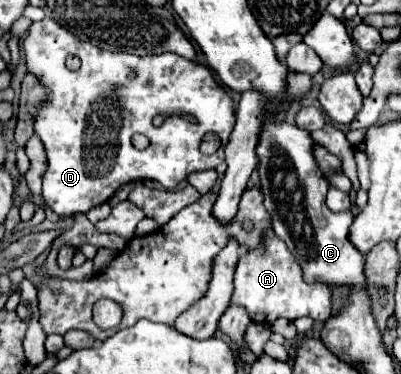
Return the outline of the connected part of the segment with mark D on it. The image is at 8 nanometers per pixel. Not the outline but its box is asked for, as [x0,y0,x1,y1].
[25,18,233,216]

